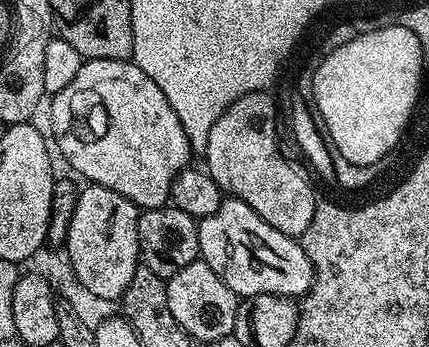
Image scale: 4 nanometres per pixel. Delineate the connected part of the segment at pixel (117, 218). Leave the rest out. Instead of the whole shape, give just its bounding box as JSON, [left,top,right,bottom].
[64,183,140,300]

